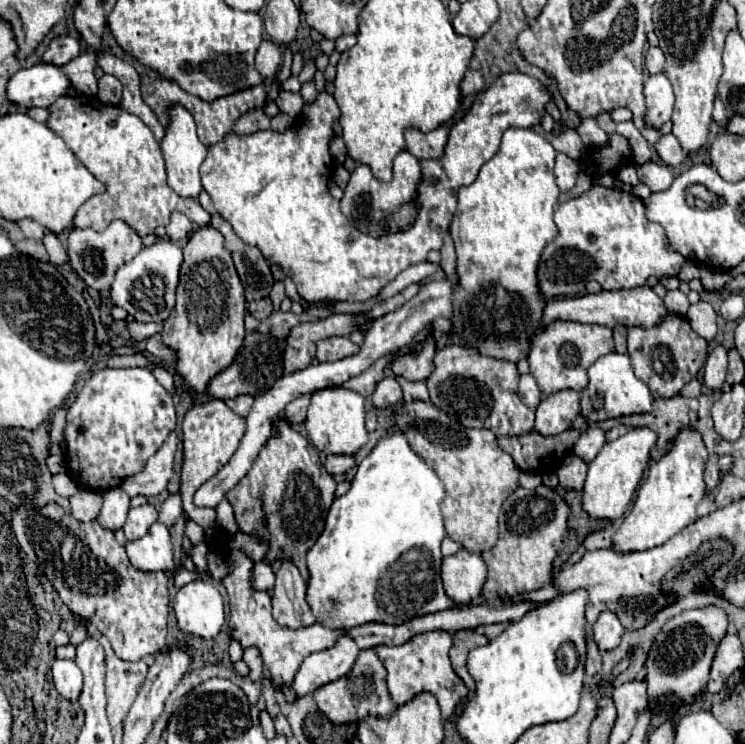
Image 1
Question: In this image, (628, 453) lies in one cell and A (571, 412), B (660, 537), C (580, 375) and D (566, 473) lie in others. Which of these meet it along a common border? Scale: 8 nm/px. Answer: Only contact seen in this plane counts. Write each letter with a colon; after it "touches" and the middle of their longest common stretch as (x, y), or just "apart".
A: apart
B: touches (633, 498)
C: apart
D: touches (585, 477)

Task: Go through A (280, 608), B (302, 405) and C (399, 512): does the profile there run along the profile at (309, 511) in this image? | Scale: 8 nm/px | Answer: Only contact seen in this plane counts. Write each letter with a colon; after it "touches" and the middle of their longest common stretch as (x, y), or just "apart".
A: touches (298, 568)
B: touches (286, 420)
C: touches (315, 539)

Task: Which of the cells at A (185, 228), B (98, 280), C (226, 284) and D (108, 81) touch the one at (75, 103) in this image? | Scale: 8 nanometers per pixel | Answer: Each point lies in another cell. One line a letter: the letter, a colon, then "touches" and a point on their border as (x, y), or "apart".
A: touches (181, 213)
B: touches (108, 225)
C: touches (203, 224)
D: touches (104, 103)

